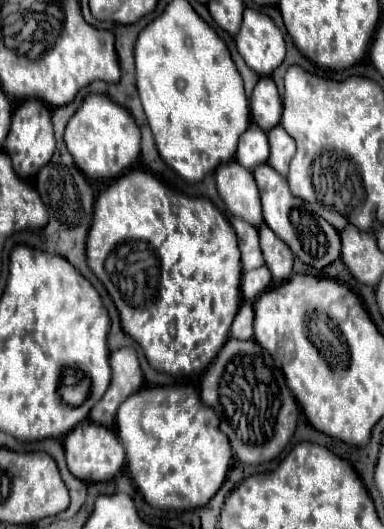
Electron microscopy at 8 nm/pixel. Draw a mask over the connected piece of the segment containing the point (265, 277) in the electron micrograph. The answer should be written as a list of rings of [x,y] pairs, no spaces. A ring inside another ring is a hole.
[[[265,265],[259,269],[243,273],[241,293],[243,293],[245,301],[255,301],[255,297],[259,297],[269,287],[271,287],[271,275],[269,275],[269,269]]]

